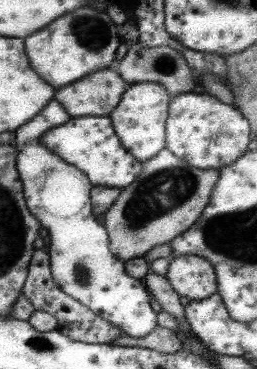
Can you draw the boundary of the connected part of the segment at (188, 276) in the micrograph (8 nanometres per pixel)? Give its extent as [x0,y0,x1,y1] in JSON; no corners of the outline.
[166,255,218,300]

